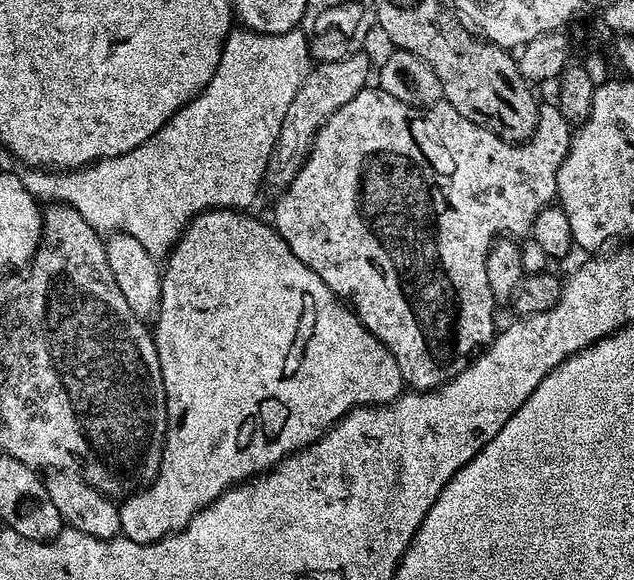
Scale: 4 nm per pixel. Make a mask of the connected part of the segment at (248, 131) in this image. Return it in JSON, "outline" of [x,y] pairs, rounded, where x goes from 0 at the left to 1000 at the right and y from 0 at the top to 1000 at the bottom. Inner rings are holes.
{"outline":[[[393,50],[364,52],[363,59],[356,62],[356,78],[350,84],[350,97],[347,98],[344,117],[334,133],[334,140],[328,140],[325,152],[306,171],[301,171],[300,176],[292,178],[246,231],[233,236],[233,243],[227,243],[219,253],[208,257],[202,264],[185,267],[180,274],[156,274],[153,281],[145,281],[134,288],[104,291],[91,300],[36,300],[35,317],[38,319],[38,326],[44,326],[44,333],[50,333],[55,343],[62,347],[104,350],[114,360],[120,360],[126,367],[126,374],[132,374],[132,381],[139,381],[139,388],[145,388],[156,402],[192,400],[196,403],[207,403],[208,409],[215,409],[216,416],[221,416],[222,422],[227,422],[227,429],[237,440],[241,443],[259,443],[267,438],[268,428],[281,417],[281,409],[292,398],[293,386],[309,376],[311,371],[317,371],[319,366],[333,360],[393,359],[393,350],[399,347],[401,334],[407,329],[407,316],[410,322],[410,317],[418,307],[423,271],[429,264],[432,252],[438,248],[442,216],[448,216],[448,195],[454,195],[454,181],[461,181],[461,167],[467,167],[467,153],[473,153],[473,147],[479,140],[479,133],[487,126],[491,114],[489,72],[483,69],[483,62],[475,52],[448,53],[438,60],[420,60]]]}

